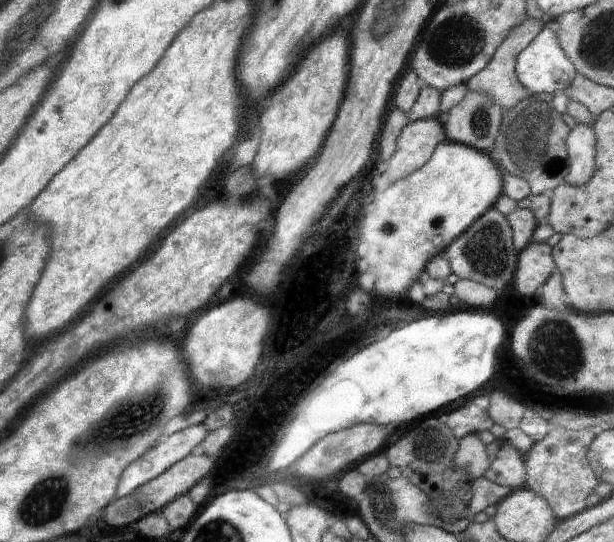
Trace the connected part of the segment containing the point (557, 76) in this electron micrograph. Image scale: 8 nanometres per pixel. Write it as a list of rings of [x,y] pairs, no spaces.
[[[548,21],[542,27],[538,37],[522,51],[517,61],[517,74],[519,82],[526,88],[531,95],[554,94],[555,91],[566,93],[574,84],[574,79],[578,75],[573,60],[563,51],[561,40],[558,38],[558,24]]]

